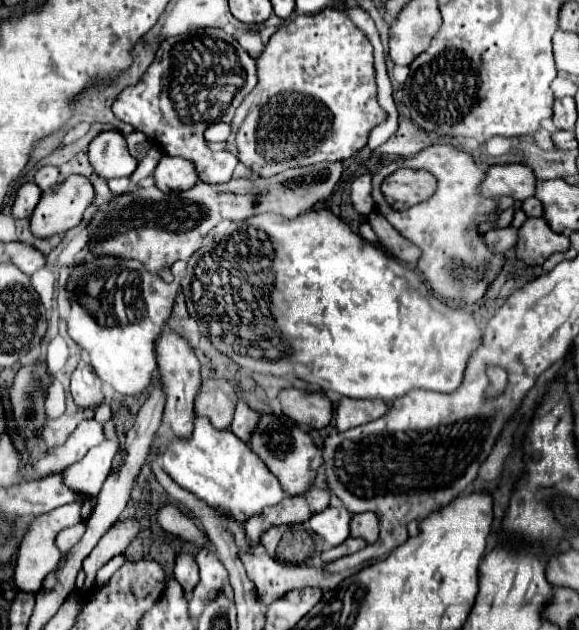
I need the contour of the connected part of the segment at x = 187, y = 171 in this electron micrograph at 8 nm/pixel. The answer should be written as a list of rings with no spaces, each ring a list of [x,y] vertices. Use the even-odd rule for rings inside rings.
[[[169,155],[161,157],[159,165],[155,167],[153,177],[157,181],[157,187],[165,193],[185,191],[199,181],[197,169],[193,167],[193,163],[189,163],[189,159],[169,157]]]

